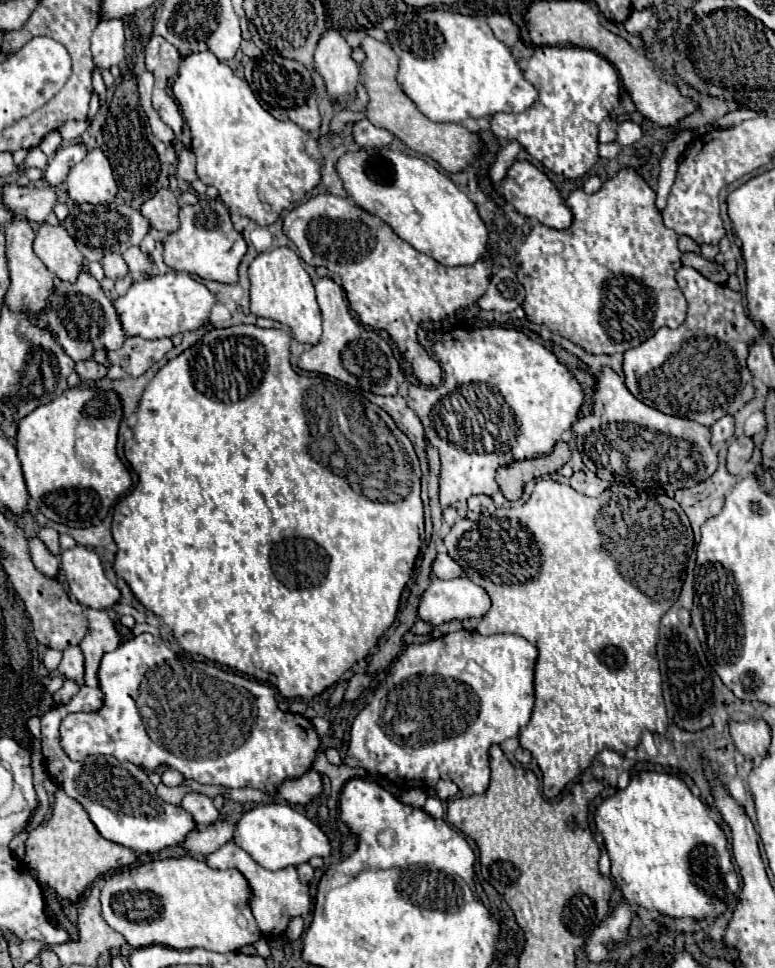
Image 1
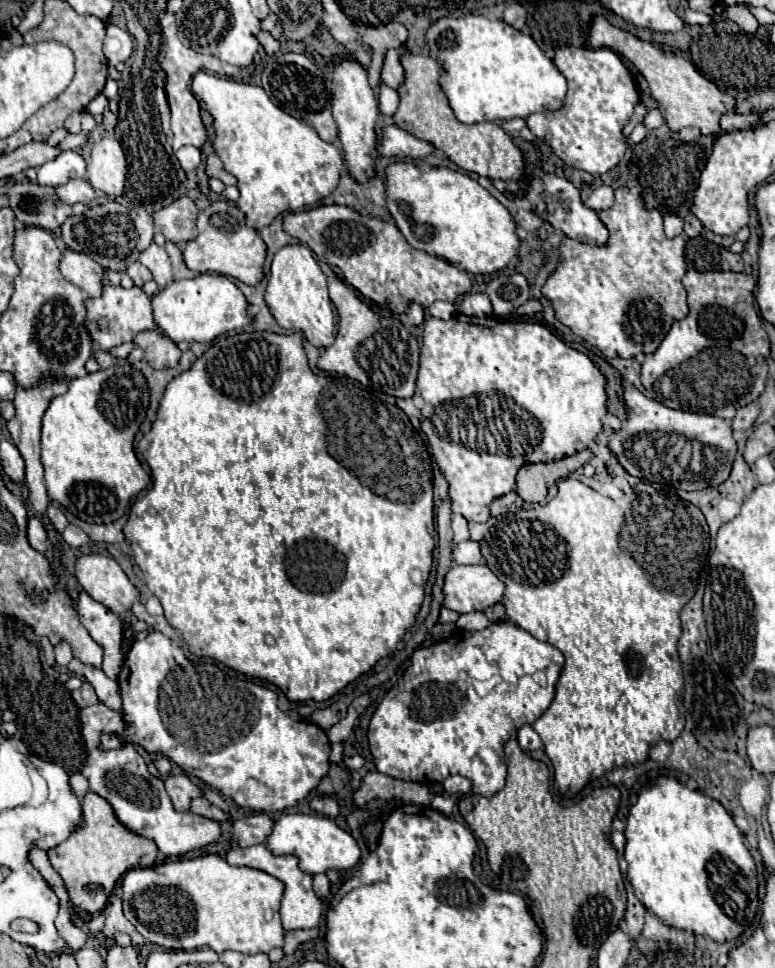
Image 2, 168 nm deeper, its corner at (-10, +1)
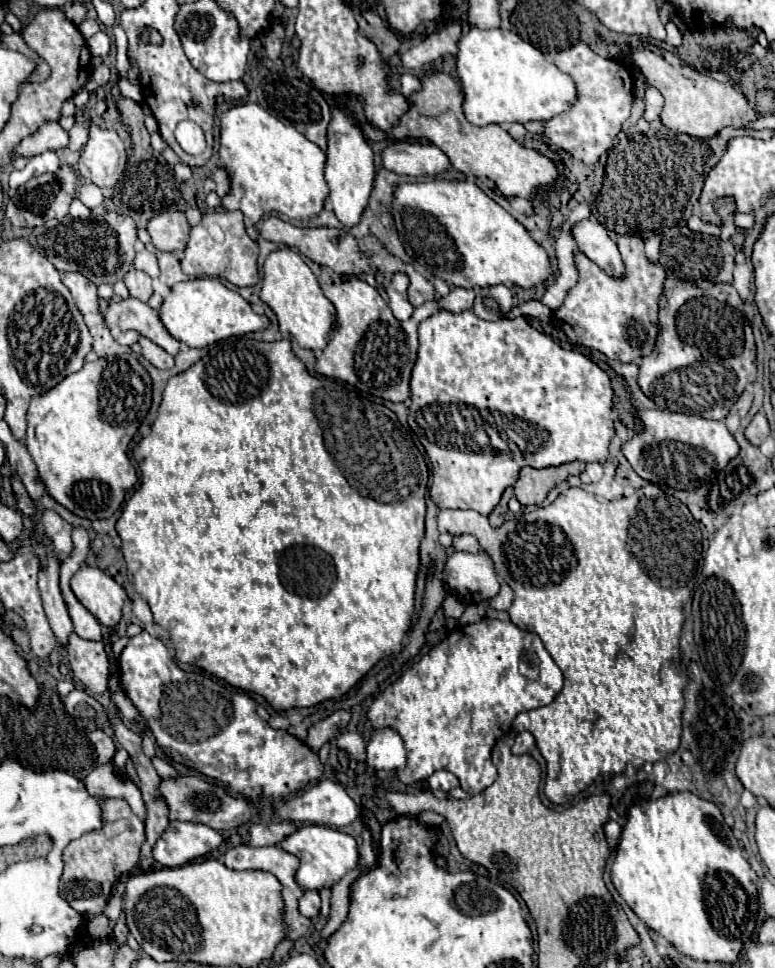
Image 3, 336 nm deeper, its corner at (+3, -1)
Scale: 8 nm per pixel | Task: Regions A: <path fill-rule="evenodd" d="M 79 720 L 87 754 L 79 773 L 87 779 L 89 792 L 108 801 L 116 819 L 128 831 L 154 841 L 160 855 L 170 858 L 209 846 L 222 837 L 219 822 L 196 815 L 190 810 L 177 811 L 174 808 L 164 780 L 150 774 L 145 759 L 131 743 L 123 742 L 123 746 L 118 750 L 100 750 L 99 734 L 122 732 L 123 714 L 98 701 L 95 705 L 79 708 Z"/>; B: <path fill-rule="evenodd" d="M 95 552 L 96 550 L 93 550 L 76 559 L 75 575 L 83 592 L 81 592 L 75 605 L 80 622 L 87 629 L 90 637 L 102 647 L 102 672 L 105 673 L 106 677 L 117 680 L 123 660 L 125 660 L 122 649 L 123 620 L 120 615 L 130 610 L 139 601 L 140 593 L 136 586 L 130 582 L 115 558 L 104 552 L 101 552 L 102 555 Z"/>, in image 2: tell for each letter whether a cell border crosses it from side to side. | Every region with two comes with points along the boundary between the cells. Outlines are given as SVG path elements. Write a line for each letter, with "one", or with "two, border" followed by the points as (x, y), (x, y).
A: one
B: two, border (83, 592), (89, 594), (119, 615)

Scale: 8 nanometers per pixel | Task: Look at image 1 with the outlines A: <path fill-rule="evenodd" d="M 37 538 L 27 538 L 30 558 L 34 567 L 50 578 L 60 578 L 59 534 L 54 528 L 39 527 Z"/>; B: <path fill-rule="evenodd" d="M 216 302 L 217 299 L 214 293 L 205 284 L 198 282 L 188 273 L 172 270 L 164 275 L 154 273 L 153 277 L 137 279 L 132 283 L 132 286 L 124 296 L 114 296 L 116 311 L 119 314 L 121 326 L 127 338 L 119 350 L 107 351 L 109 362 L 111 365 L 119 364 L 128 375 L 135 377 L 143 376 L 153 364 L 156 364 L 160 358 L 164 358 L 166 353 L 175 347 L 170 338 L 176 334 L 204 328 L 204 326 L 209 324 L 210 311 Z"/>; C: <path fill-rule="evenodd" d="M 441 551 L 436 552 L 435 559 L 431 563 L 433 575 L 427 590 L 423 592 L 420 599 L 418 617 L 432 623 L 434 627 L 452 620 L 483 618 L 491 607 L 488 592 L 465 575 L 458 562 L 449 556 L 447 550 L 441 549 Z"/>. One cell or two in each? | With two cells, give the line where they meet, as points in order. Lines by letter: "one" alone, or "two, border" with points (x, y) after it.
A: two, border (37, 538), (48, 548), (58, 557)
B: two, border (127, 337), (139, 335), (146, 339), (161, 337), (169, 339)
C: two, border (464, 575), (449, 579), (432, 576)

